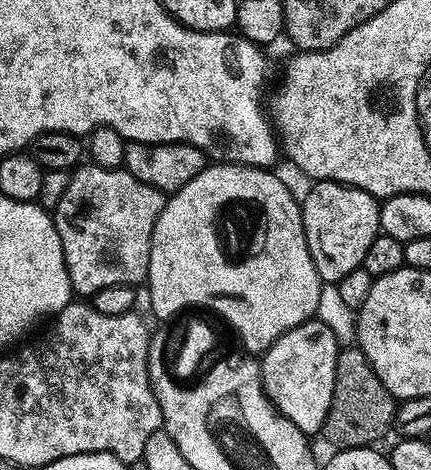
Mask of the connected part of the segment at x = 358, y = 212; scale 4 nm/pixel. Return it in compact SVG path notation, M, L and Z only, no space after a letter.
M313 181L309 194L300 198L303 231L307 235L307 247L311 251L311 259L315 263L315 271L321 276L322 282L336 283L343 279L350 271L361 268L367 250L371 247L377 234L381 232L378 198L367 191L357 189L353 185L340 185L337 181Z

